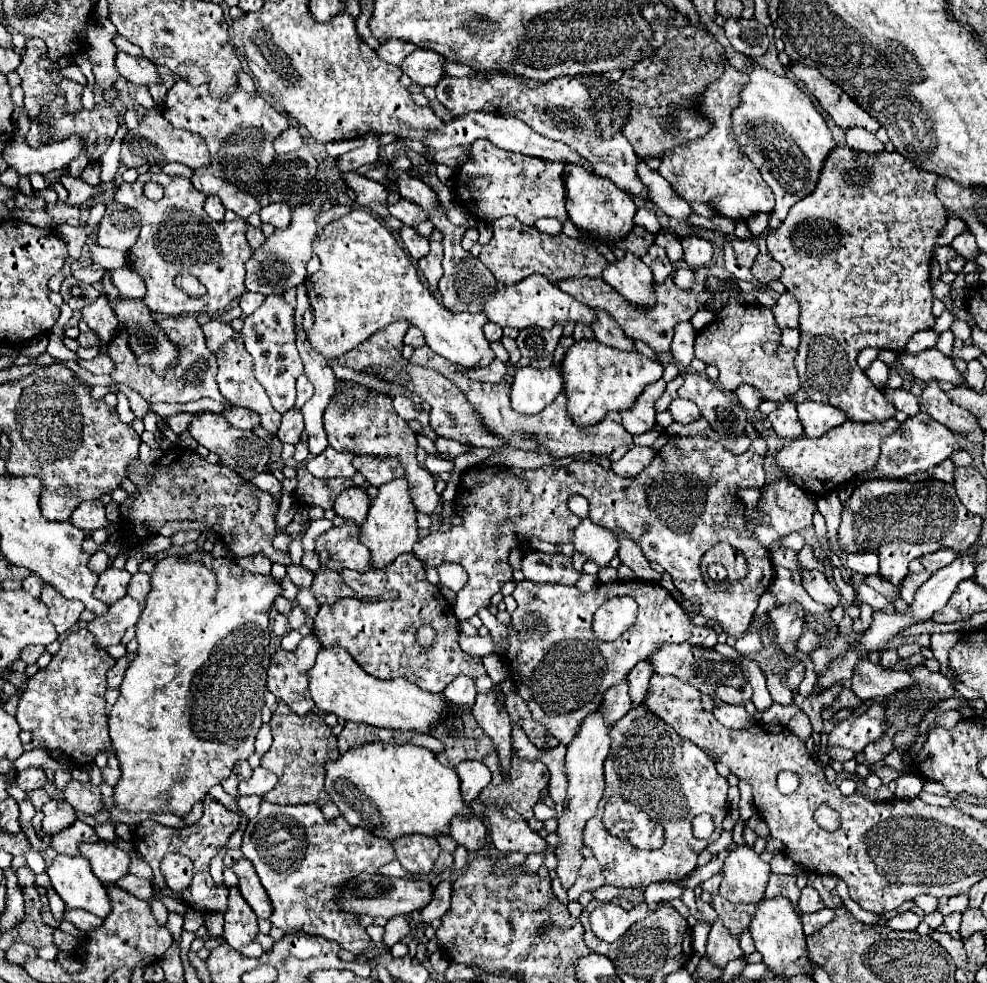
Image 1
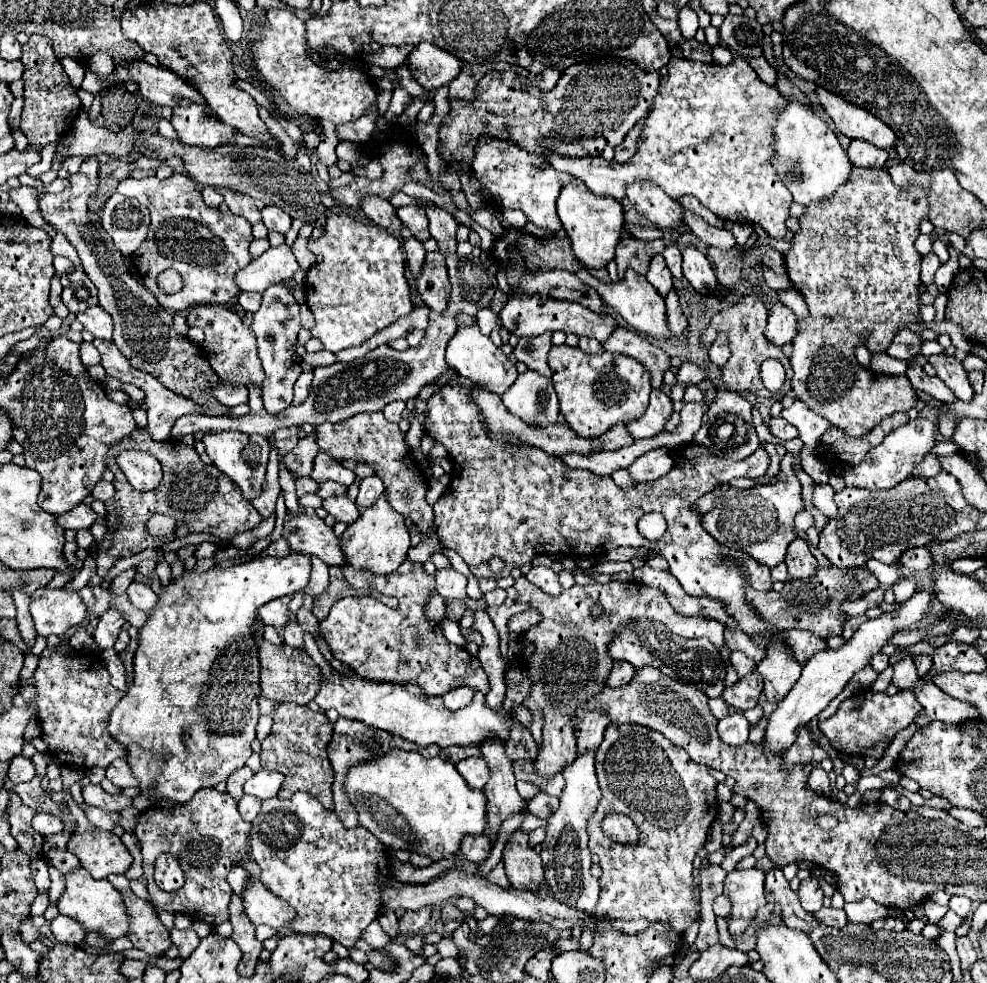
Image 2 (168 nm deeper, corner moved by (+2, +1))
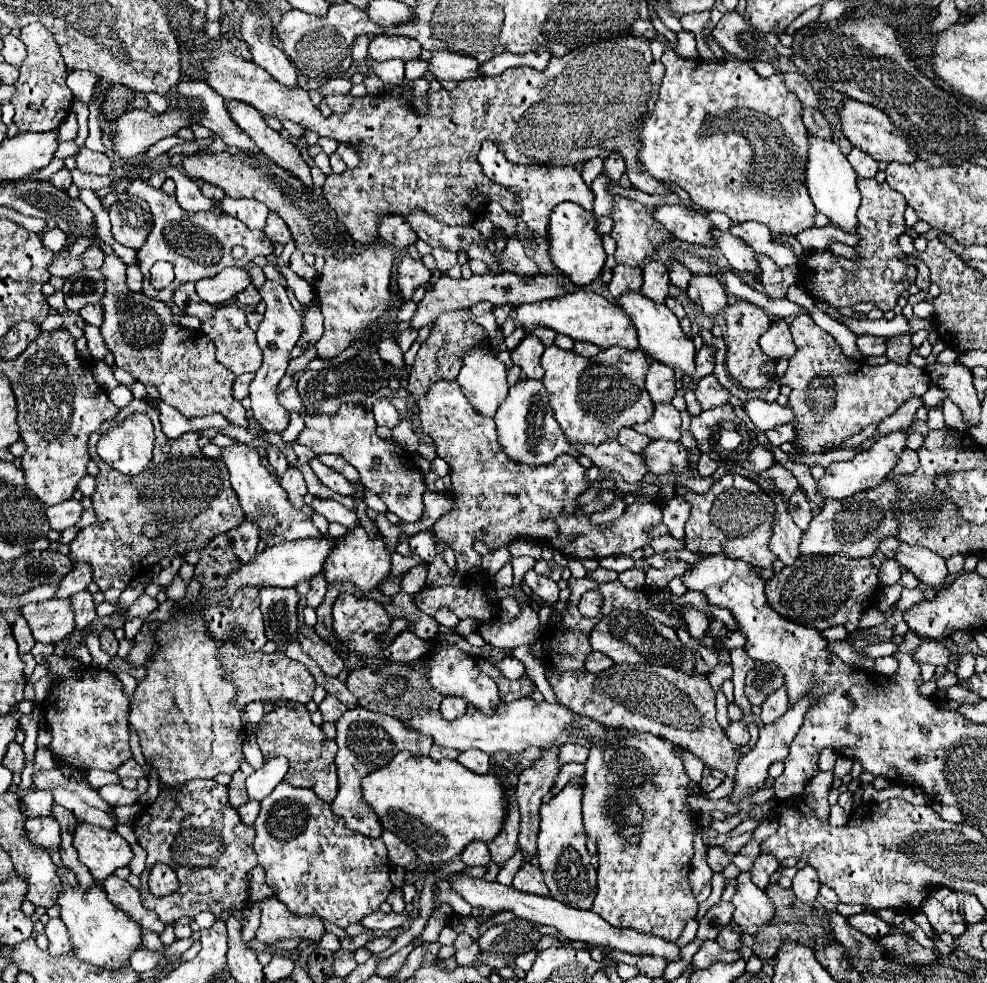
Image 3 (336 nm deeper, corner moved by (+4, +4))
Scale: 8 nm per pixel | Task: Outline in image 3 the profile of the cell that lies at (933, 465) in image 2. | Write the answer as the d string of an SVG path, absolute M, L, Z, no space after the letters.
M906 448L902 452L902 458L898 462L898 466L894 468L894 474L912 474L914 470L918 470L918 454L910 448Z

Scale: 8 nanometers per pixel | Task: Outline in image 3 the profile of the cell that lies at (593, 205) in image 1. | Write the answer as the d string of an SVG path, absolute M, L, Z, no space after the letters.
M562 202L550 214L548 242L550 242L550 258L554 260L556 268L564 276L568 276L574 284L586 286L602 274L606 252L602 248L602 234L598 232L598 220L594 212L588 212L574 202Z

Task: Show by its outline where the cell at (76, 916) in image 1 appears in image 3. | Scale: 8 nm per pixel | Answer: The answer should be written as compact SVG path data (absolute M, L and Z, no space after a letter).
M50 918L50 922L46 924L46 936L50 940L50 954L60 956L60 954L66 954L72 950L68 930L60 918Z

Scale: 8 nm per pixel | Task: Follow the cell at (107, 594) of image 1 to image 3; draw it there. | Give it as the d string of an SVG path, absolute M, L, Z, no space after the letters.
M82 590L74 594L70 600L74 606L74 614L76 614L76 628L84 630L96 618L96 604L92 600L92 592Z

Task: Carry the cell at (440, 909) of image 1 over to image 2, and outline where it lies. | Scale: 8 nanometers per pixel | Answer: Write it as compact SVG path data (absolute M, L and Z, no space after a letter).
M424 907L418 911L406 911L400 919L398 919L398 933L400 935L408 935L408 933L418 933L430 919L432 909Z

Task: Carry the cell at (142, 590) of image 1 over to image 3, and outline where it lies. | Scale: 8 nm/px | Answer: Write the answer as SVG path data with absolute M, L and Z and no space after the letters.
M142 594L136 602L132 602L132 606L126 612L126 618L146 618L150 612L154 612L158 608L158 600L150 598L148 594Z

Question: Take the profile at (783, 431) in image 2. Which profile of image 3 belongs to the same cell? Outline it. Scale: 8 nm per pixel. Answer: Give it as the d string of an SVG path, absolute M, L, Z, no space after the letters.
M786 424L786 426L778 426L772 430L766 430L768 440L772 442L772 446L780 446L784 442L792 442L794 440L794 426Z

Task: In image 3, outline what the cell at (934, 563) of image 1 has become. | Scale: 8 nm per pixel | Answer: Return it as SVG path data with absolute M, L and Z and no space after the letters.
M884 538L884 540L880 542L880 552L882 552L886 558L894 558L900 544L902 544L902 542L900 542L898 538Z

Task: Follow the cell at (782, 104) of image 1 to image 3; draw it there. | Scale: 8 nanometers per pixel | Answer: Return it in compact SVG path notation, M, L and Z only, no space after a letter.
M808 134L808 158L806 158L806 188L818 212L826 214L832 224L846 232L856 230L856 210L860 206L860 194L856 186L856 172L848 158L842 154L834 140Z

